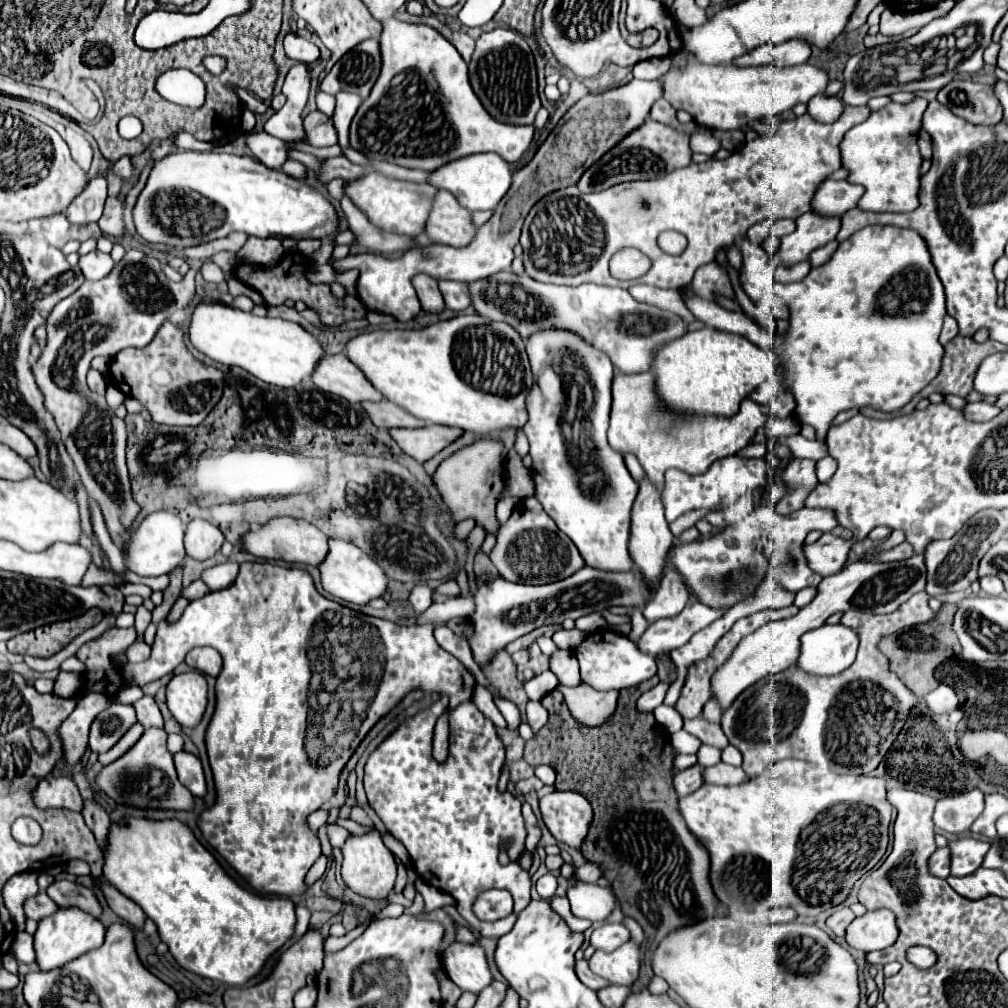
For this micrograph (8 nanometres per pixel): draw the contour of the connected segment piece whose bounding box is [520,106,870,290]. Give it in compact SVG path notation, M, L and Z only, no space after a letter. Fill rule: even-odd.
M844 106L842 116L832 124L822 124L812 120L808 114L798 116L794 120L784 120L774 126L772 132L758 136L752 142L746 142L740 151L734 152L726 160L710 158L702 164L690 164L686 168L678 168L664 178L648 180L648 182L624 182L616 184L598 194L582 194L576 186L556 190L542 200L538 200L522 228L520 244L524 248L524 268L526 274L540 282L550 284L568 284L578 286L584 282L594 282L602 286L620 286L630 288L634 284L650 284L658 288L682 288L690 284L696 268L708 264L716 258L716 252L722 246L732 246L746 230L762 220L776 220L776 218L798 218L800 214L808 212L808 204L812 202L812 192L842 166L840 156L840 142L844 134L864 122L870 116L868 106ZM664 230L682 232L688 238L688 246L680 256L668 256L660 250L656 238ZM632 246L644 252L652 260L652 268L638 280L620 282L610 276L608 262L610 256L624 248Z

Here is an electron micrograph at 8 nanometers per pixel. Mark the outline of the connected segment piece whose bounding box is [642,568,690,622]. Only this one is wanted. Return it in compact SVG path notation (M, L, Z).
M672 568L668 576L664 576L664 584L660 584L660 592L652 598L652 604L646 604L642 614L648 622L656 622L660 618L672 618L684 610L688 604L688 588L680 584L680 574Z

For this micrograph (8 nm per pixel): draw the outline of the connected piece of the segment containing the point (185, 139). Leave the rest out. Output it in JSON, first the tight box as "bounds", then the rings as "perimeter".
{"bounds":[176,132,212,150],"perimeter":[[[178,132],[176,146],[178,146],[178,148],[182,148],[182,150],[212,150],[212,146],[210,146],[210,144],[200,142],[200,140],[192,138],[190,134],[184,134],[184,132]]]}

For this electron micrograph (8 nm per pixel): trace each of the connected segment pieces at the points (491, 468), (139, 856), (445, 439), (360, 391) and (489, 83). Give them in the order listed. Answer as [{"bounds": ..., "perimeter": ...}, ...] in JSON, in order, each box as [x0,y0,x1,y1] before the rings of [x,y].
[{"bounds":[432,438,506,534],"perimeter":[[[482,438],[470,446],[464,446],[462,450],[454,452],[432,474],[432,484],[438,490],[438,494],[442,496],[444,504],[450,512],[450,520],[454,524],[458,524],[466,518],[474,518],[474,522],[478,526],[482,526],[486,534],[498,532],[498,520],[496,520],[494,510],[496,510],[496,502],[506,486],[506,480],[502,482],[502,466],[504,466],[502,450],[504,450],[502,440]]]},{"bounds":[102,816,296,986],"perimeter":[[[124,816],[120,824],[112,824],[108,830],[108,848],[104,848],[102,876],[154,920],[160,938],[168,944],[178,964],[202,978],[242,986],[262,970],[268,956],[282,948],[294,932],[296,916],[292,900],[264,898],[240,888],[180,820]]]},{"bounds":[388,424,462,462],"perimeter":[[[432,424],[426,428],[390,428],[388,432],[396,440],[396,444],[418,462],[426,462],[462,434],[460,428],[440,424]]]},{"bounds":[312,354,382,402],"perimeter":[[[324,354],[312,372],[312,382],[320,390],[342,396],[348,402],[382,400],[382,394],[368,382],[362,370],[346,358],[346,354]]]},{"bounds":[470,28,540,126],"perimeter":[[[494,28],[480,34],[470,62],[470,84],[474,88],[474,94],[482,100],[482,106],[486,108],[486,112],[490,112],[490,116],[494,116],[494,120],[516,126],[534,122],[534,116],[540,108],[536,90],[536,66],[522,34],[510,28]]]}]

